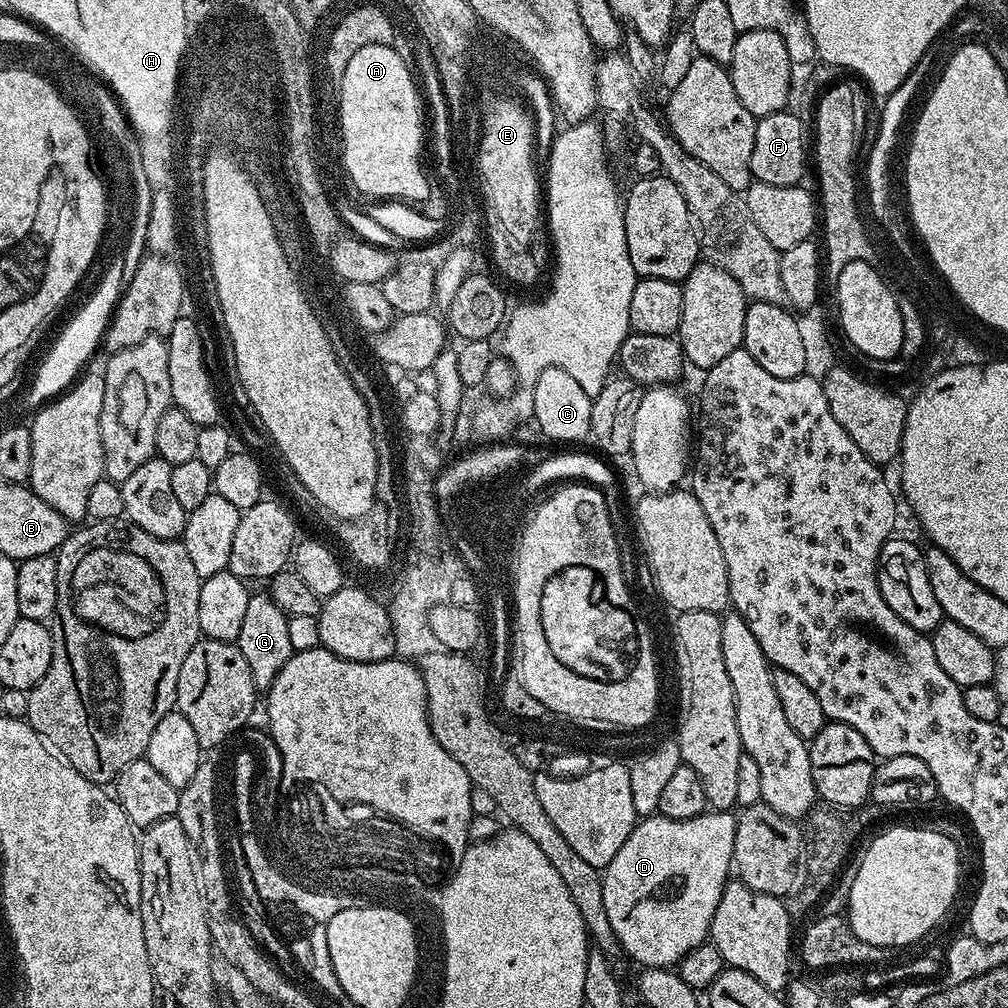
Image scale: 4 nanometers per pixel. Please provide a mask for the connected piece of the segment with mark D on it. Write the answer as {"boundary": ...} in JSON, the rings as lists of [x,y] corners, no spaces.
{"boundary":[[[705,810],[700,816],[686,818],[685,820],[666,818],[659,814],[653,814],[643,817],[637,823],[636,828],[630,834],[630,838],[626,838],[626,842],[622,842],[622,850],[618,850],[618,854],[614,854],[614,858],[610,858],[610,862],[602,869],[604,878],[602,882],[602,898],[606,902],[606,918],[610,918],[610,926],[614,926],[616,942],[622,949],[622,952],[625,952],[630,959],[637,960],[640,963],[638,965],[644,968],[671,969],[673,966],[679,965],[680,959],[686,954],[690,954],[690,950],[694,950],[699,944],[703,944],[709,939],[712,931],[714,910],[718,910],[718,902],[722,898],[722,890],[728,885],[730,873],[734,868],[732,855],[734,854],[735,833],[736,816],[731,811]]]}

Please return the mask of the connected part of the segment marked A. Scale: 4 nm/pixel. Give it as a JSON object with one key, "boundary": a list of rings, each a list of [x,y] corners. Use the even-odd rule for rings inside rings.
{"boundary":[[[390,45],[362,46],[346,65],[339,93],[339,130],[344,147],[343,169],[350,172],[360,194],[370,198],[391,198],[408,202],[412,196],[423,194],[421,172],[412,172],[412,140],[422,140],[422,127],[414,114],[414,94],[418,84],[412,81],[413,69]]]}

